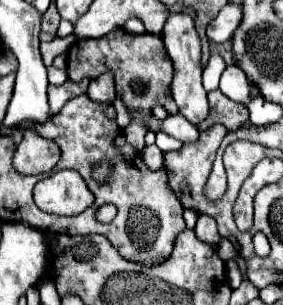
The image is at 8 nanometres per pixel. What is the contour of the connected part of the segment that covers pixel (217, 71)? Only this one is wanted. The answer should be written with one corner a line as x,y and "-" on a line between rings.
219,52
211,54
209,64
207,64
205,70
203,70
203,86
205,86
207,92
219,88
219,78
221,78
221,74
223,74
225,68
227,68
227,64
225,64
223,56
221,56

